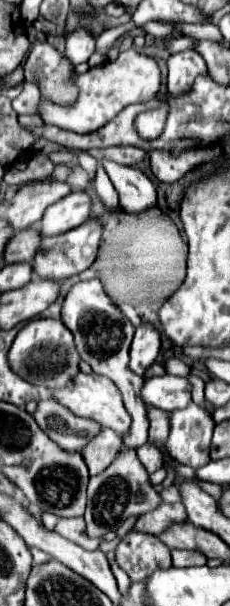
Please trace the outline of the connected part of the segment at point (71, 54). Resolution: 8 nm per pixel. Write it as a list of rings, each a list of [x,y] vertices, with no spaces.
[[[82,27],[66,37],[66,55],[74,65],[88,61],[92,53],[94,53],[94,39]]]

